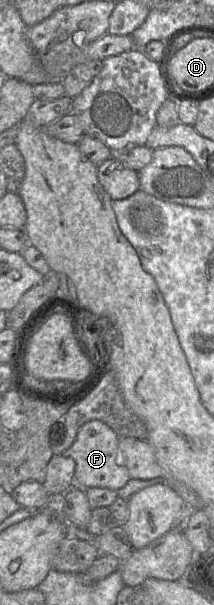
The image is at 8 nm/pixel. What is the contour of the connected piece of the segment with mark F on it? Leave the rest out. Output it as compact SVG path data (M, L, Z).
M90 420L78 430L72 446L62 455L75 461L75 484L83 489L92 487L119 490L131 479L118 447L119 436L104 422Z

